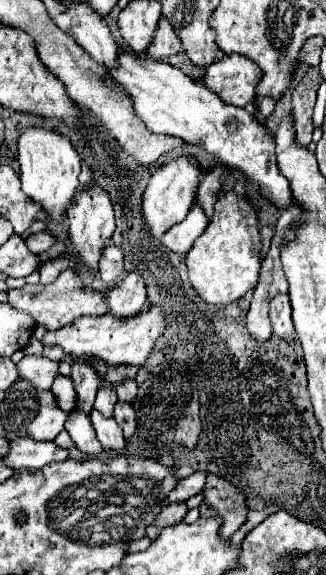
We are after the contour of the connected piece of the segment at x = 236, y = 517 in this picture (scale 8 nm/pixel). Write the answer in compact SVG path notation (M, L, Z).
M208 475L206 487L204 487L204 501L200 505L202 517L224 517L222 525L222 537L230 539L244 523L248 515L246 497L240 493L238 487L228 483L224 477Z

